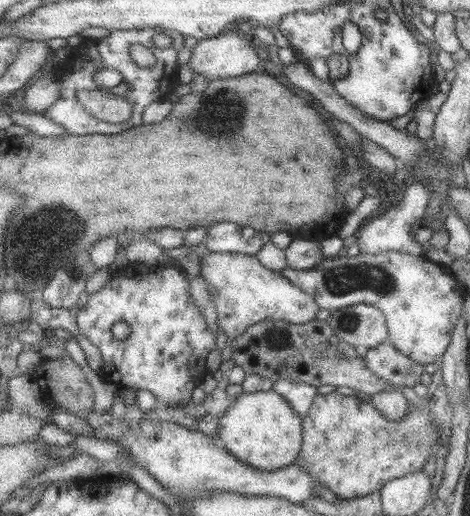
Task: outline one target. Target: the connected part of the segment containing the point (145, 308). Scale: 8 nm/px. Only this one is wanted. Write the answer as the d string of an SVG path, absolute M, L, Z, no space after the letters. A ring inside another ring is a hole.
M129 263L100 290L89 295L76 318L81 334L101 352L105 381L138 391L151 391L164 405L191 406L192 394L201 381L199 367L206 367L207 355L218 347L212 327L207 324L205 315L189 293L191 277L179 265ZM117 321L126 322L131 327L131 333L122 341L111 331Z

